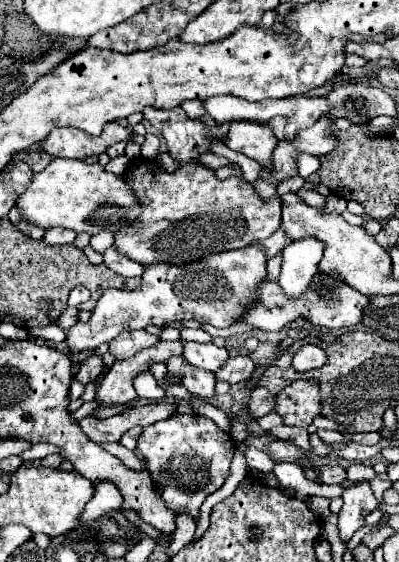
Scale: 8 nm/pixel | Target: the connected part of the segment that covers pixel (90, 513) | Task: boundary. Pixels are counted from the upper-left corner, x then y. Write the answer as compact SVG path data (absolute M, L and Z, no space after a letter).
M98 482L92 500L86 504L86 510L82 512L82 522L92 524L108 510L120 510L120 504L122 504L122 496L112 482Z

